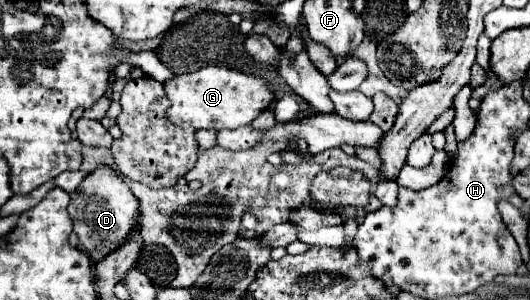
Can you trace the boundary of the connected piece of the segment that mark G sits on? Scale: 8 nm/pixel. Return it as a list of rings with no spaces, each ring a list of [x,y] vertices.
[[[216,65],[186,75],[174,75],[164,87],[166,97],[170,97],[166,119],[172,123],[192,123],[196,129],[236,129],[248,125],[274,99],[272,87],[264,79]]]

